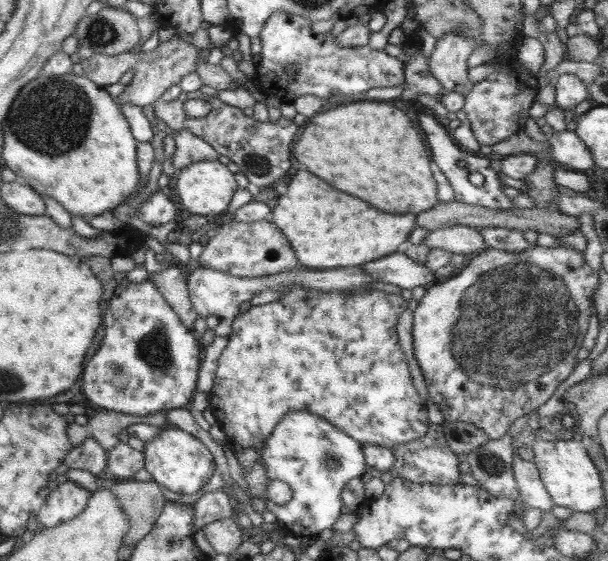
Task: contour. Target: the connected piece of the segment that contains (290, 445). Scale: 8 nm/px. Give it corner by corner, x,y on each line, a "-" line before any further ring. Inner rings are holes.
290,411
278,421
272,433
266,437
260,445
260,462
266,464
266,474
272,480
286,482
292,490
292,499
286,505
276,505
270,500
266,500
267,511
272,511
276,515
277,523
284,531
295,536
295,541
299,537
319,537
323,538
331,531
332,525
338,520
342,513
343,501
341,491
352,478
365,477
366,461
362,453
361,443
353,437
346,435
341,429
332,425
324,418
306,411
-
326,456
332,456
338,460
338,467
332,469
326,465

